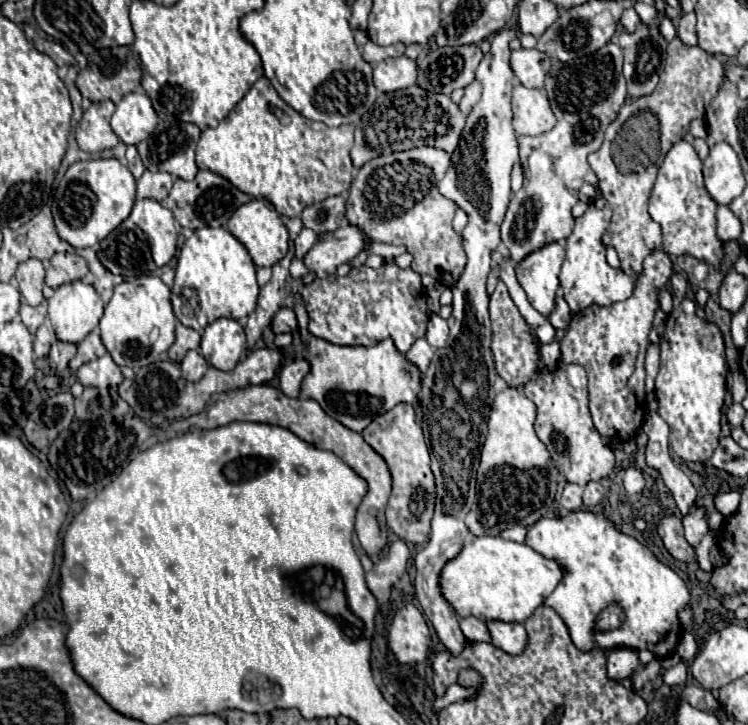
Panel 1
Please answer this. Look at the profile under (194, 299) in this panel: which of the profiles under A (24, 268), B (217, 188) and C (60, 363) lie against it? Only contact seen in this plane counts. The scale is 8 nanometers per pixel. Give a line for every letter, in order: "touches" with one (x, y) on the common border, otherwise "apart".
A: apart
B: touches (209, 226)
C: apart

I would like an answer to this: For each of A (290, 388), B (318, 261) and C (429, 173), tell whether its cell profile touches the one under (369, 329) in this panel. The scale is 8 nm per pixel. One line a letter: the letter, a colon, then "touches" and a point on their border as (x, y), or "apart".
A: apart
B: touches (325, 277)
C: touches (415, 271)

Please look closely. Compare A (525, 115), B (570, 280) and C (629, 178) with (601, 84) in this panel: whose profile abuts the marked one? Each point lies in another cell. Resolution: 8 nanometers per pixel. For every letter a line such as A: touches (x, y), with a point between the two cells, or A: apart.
A: touches (552, 113)
B: touches (571, 231)
C: touches (601, 144)

